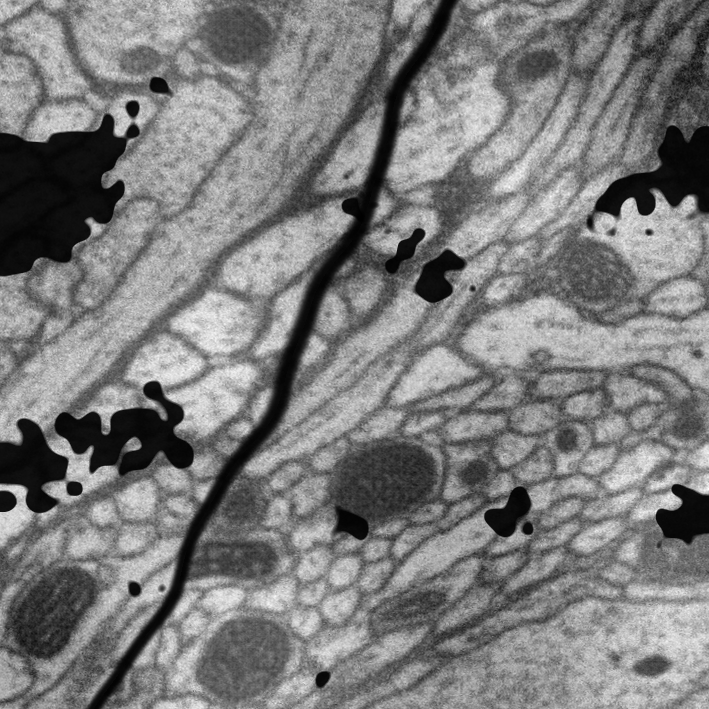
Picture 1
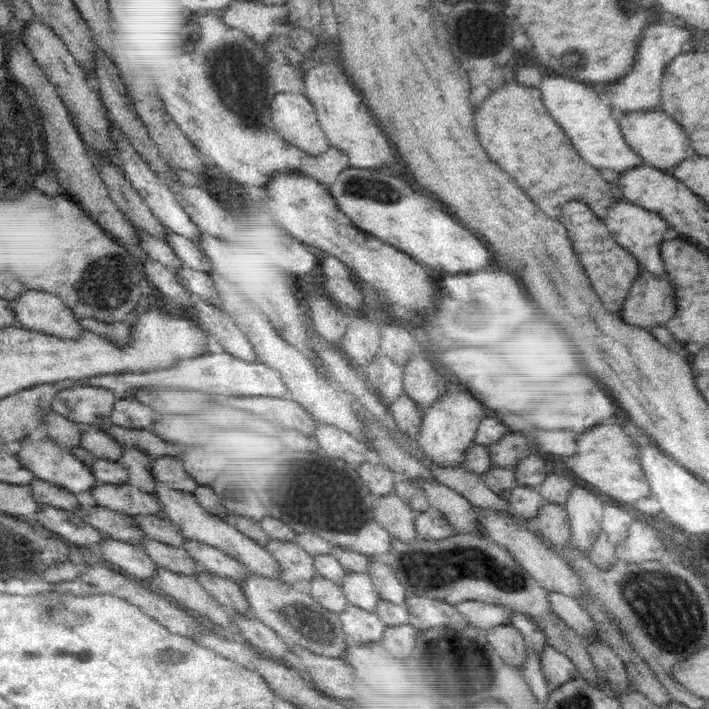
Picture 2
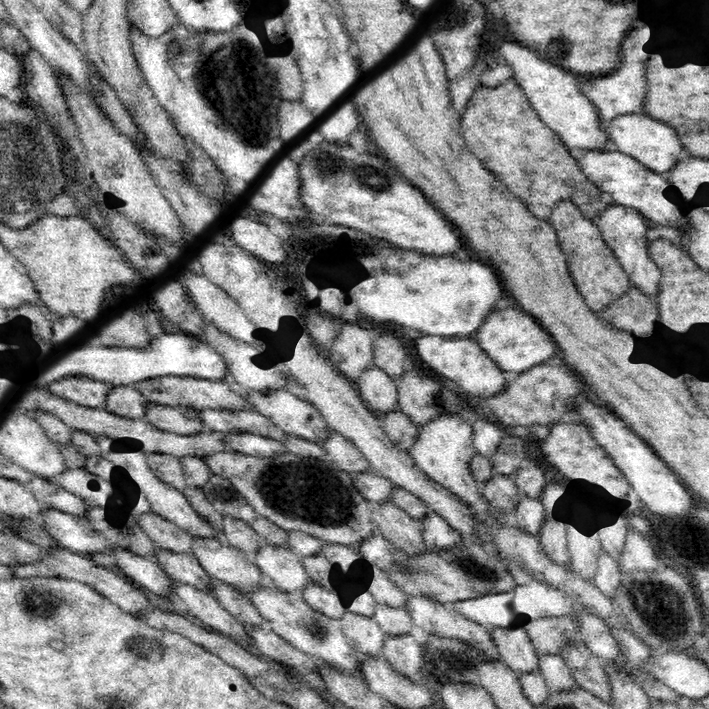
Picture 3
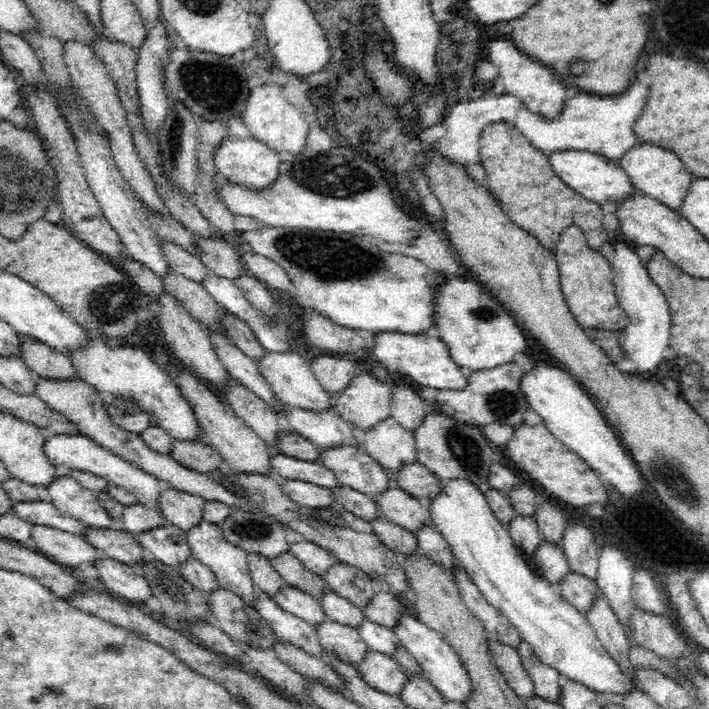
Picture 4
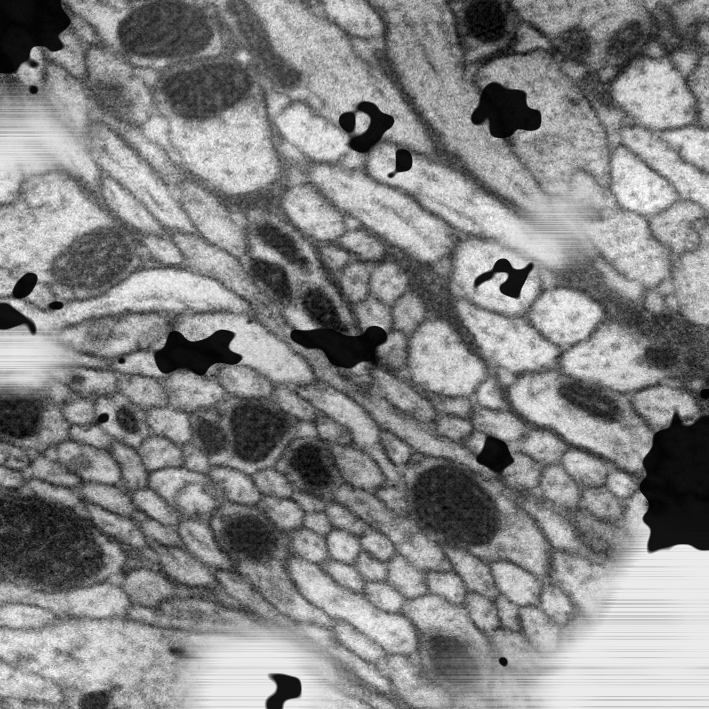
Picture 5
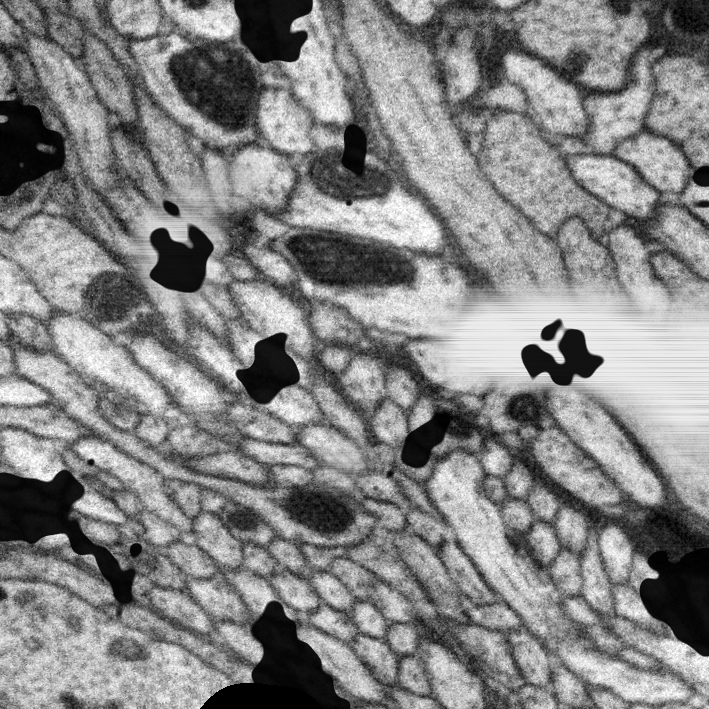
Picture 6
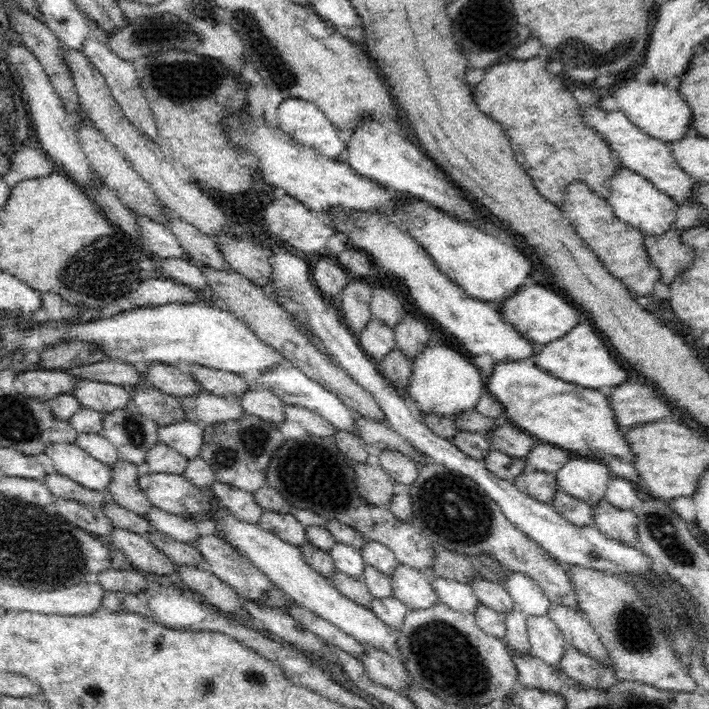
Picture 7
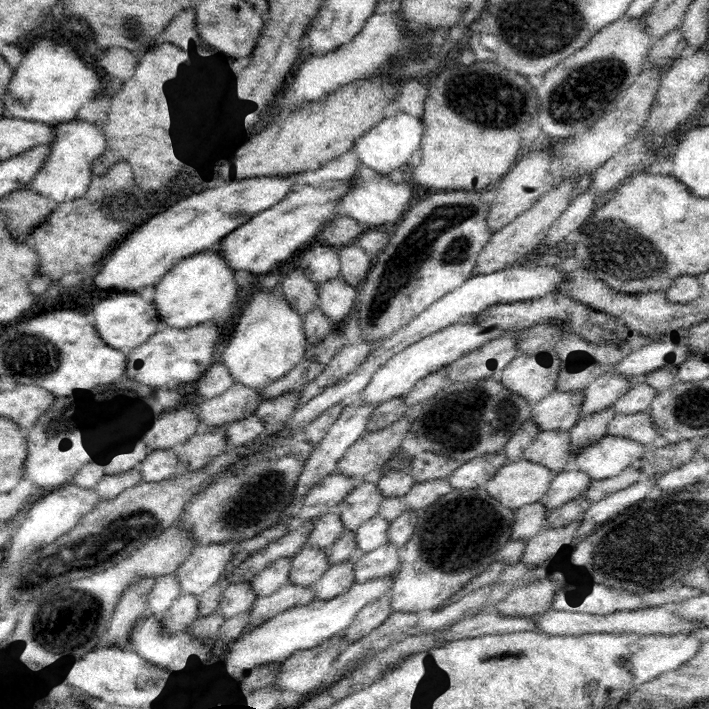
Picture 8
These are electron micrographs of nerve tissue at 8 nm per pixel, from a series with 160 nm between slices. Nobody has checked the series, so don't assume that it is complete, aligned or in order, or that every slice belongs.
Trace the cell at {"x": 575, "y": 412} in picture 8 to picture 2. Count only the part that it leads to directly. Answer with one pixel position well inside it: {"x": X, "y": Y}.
{"x": 204, "y": 467}

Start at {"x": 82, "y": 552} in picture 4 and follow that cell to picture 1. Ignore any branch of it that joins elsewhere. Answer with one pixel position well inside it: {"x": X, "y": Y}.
{"x": 702, "y": 485}

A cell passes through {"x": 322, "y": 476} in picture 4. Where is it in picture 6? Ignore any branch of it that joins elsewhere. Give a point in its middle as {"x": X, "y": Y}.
{"x": 266, "y": 454}

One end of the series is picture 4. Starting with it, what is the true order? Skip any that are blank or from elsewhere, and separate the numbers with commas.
4, 6, 3, 2, 1, 7, 5, 8

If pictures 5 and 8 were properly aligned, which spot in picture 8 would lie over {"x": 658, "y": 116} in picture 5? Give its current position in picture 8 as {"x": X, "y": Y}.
{"x": 50, "y": 116}

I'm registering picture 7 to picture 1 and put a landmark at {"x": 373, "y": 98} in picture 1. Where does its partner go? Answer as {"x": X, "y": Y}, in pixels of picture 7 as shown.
{"x": 356, "y": 88}

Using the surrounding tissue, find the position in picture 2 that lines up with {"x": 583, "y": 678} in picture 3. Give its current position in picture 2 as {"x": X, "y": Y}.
{"x": 587, "y": 682}

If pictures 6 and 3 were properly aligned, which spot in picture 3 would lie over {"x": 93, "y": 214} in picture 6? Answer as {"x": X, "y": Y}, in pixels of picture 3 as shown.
{"x": 107, "y": 227}

